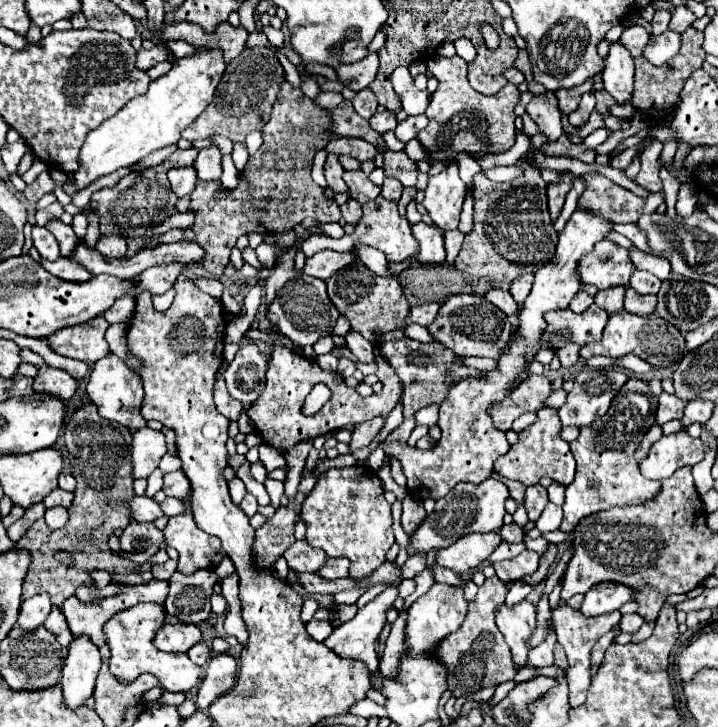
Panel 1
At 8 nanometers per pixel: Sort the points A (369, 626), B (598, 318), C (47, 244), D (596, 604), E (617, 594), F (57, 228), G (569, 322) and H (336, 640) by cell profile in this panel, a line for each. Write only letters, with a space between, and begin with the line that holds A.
A H
B G
C
D E
F

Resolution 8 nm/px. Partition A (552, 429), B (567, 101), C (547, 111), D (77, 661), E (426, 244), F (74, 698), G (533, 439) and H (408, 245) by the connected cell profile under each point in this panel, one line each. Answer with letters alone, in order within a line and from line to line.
A G
B
C
D F
E
H

